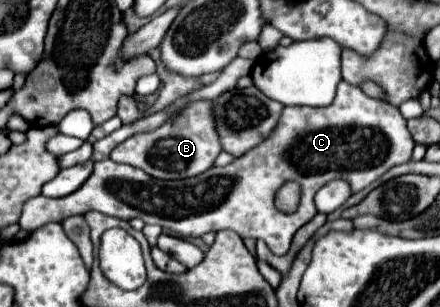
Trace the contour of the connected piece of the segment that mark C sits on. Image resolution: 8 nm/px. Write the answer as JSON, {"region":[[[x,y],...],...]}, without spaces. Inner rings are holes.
{"region":[[[340,81],[334,103],[330,103],[328,107],[284,107],[274,131],[262,143],[258,143],[254,149],[250,149],[242,157],[234,159],[226,167],[212,167],[206,173],[192,177],[192,179],[160,181],[160,179],[146,175],[138,167],[130,167],[124,163],[114,163],[110,159],[104,159],[94,165],[92,175],[74,193],[70,193],[66,197],[58,197],[58,199],[50,199],[44,195],[36,195],[34,199],[28,199],[22,209],[22,215],[18,219],[18,225],[24,231],[34,231],[40,225],[46,225],[52,221],[58,223],[64,217],[84,215],[86,211],[100,211],[104,215],[112,215],[112,217],[126,219],[126,221],[140,217],[144,223],[160,225],[162,229],[170,229],[172,233],[176,233],[178,237],[184,237],[184,239],[200,237],[208,231],[232,229],[242,239],[252,237],[252,239],[266,241],[266,245],[270,247],[270,251],[274,255],[286,255],[294,233],[316,215],[314,195],[320,187],[324,187],[326,183],[330,183],[334,179],[344,179],[350,185],[352,193],[356,193],[356,191],[368,187],[378,177],[382,177],[388,169],[392,169],[400,163],[406,163],[412,155],[412,149],[414,149],[414,141],[406,129],[406,119],[402,117],[398,107],[394,107],[386,101],[374,99],[370,95],[364,95],[364,91],[360,87]],[[288,181],[296,181],[300,185],[298,209],[290,215],[278,211],[274,205],[276,191],[280,189],[280,185],[284,185]]]}

